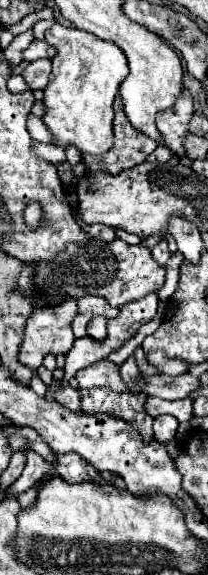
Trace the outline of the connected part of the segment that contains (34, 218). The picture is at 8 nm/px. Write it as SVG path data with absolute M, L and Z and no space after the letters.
M35 202L25 208L25 222L29 222L29 226L39 226L41 224L41 208Z

